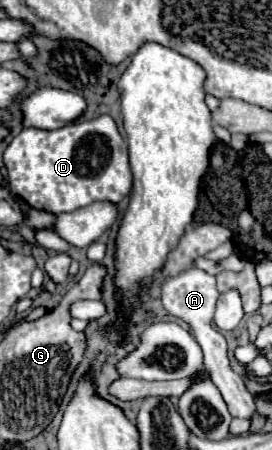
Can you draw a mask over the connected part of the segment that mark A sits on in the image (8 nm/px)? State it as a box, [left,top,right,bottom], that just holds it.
[161,269,255,417]

